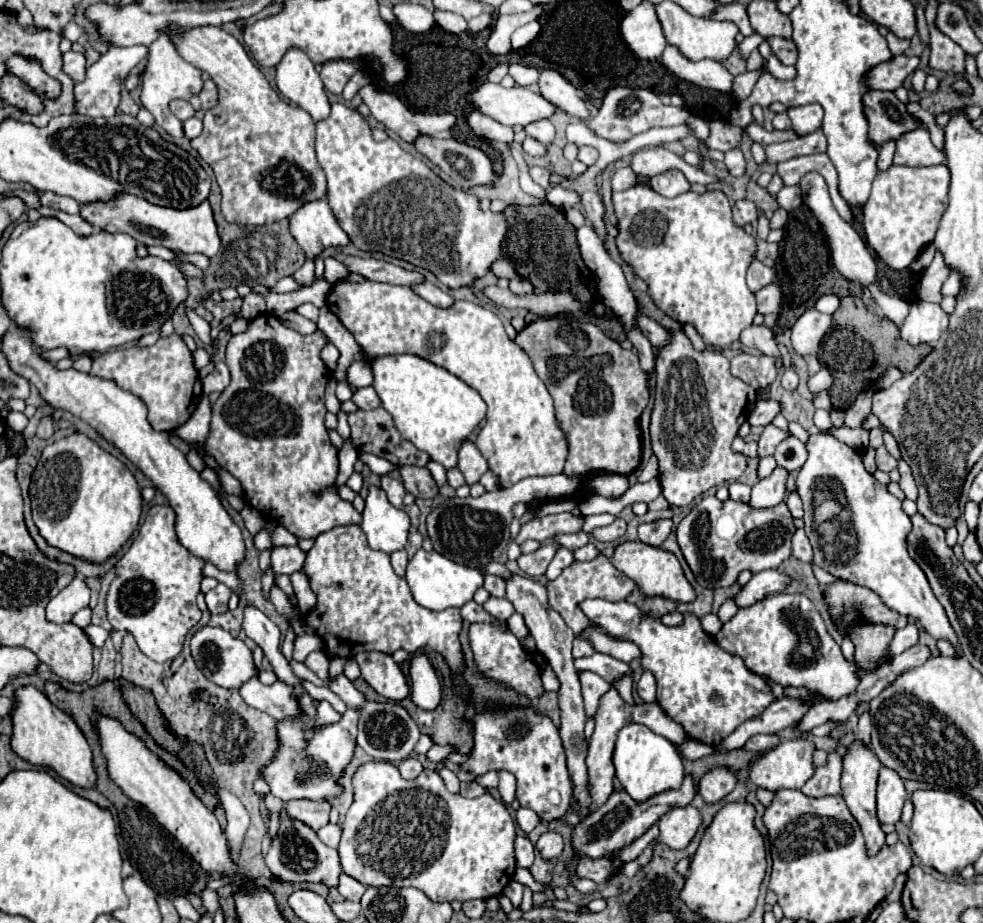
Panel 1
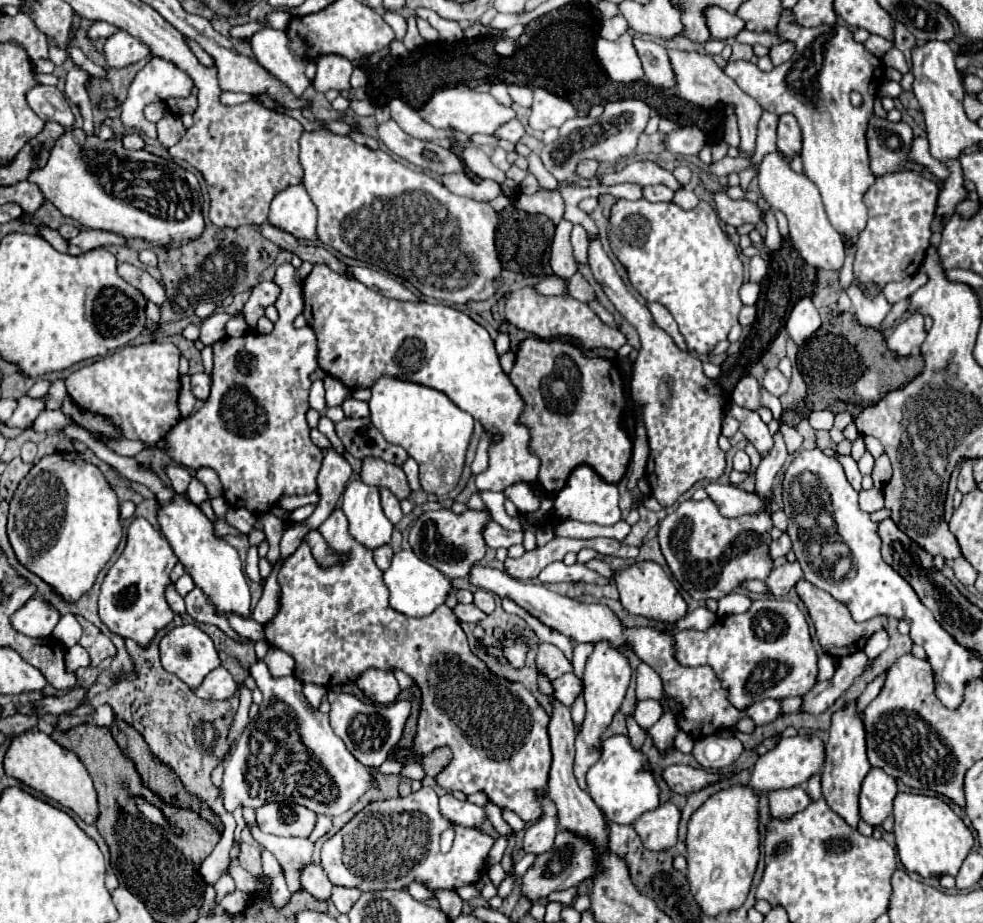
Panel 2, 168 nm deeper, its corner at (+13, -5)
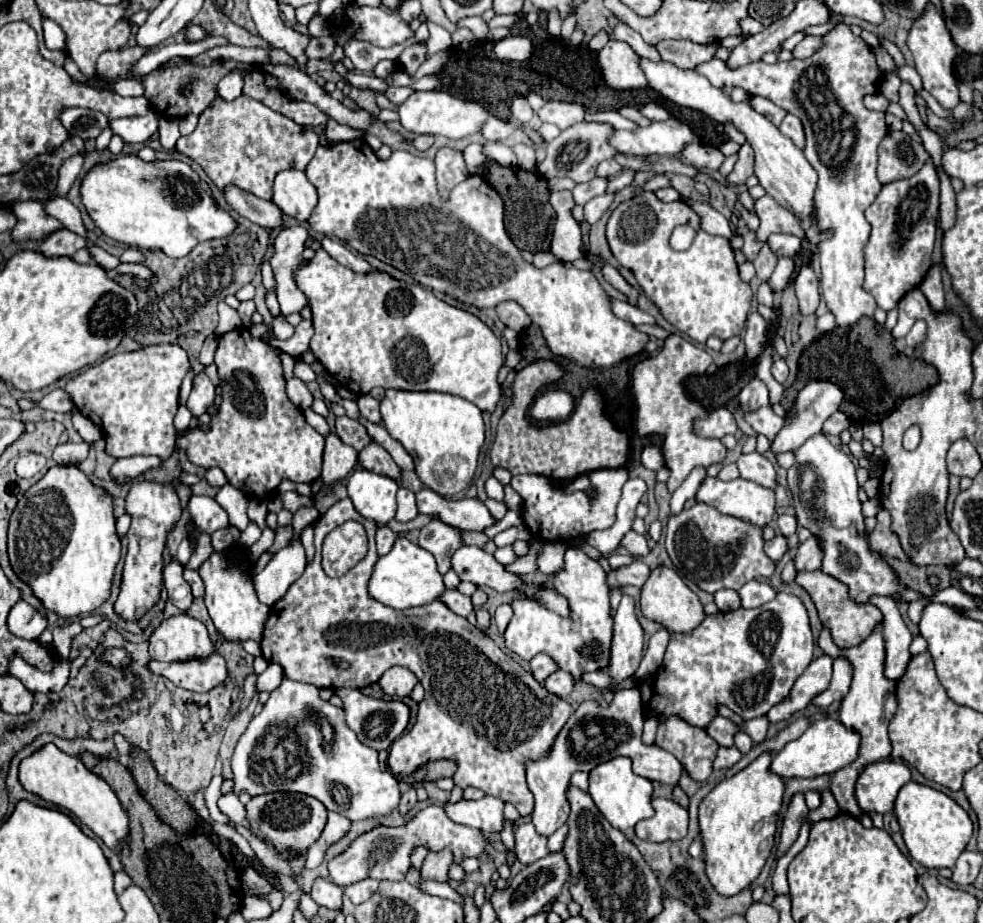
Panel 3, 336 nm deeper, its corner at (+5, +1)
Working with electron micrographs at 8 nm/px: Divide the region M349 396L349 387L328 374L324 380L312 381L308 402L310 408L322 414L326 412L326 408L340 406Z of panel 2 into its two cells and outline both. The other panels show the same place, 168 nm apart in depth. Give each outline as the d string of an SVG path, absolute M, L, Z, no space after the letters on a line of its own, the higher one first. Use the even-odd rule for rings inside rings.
M327 375L323 380L326 395L326 408L340 406L351 396L351 390L340 379Z
M323 380L312 381L308 402L310 408L315 409L320 414L326 412L326 395Z

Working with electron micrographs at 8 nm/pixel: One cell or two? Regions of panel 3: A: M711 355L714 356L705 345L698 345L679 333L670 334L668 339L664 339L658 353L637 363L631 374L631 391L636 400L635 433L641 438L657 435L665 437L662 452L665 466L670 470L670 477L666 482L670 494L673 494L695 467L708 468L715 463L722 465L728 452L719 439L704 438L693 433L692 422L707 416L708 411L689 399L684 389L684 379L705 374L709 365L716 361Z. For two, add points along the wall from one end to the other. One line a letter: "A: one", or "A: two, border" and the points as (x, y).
A: one

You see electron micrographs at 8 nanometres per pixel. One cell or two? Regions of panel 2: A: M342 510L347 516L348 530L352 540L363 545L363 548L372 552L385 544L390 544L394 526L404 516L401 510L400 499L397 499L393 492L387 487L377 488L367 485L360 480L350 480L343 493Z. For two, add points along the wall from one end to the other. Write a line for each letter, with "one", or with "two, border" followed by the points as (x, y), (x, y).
A: two, border (379, 488), (379, 502), (382, 512), (394, 525)

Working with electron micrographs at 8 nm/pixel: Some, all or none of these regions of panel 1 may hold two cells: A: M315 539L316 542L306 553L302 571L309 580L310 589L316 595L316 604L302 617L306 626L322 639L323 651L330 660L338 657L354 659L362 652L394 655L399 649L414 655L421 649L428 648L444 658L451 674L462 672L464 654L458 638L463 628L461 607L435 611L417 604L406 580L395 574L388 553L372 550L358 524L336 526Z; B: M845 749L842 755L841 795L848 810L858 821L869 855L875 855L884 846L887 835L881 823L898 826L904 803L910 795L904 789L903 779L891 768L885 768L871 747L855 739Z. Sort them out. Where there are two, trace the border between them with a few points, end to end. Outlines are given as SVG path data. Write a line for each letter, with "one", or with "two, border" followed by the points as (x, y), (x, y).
A: one
B: two, border (883, 765), (879, 769), (875, 793), (876, 816), (881, 822)

